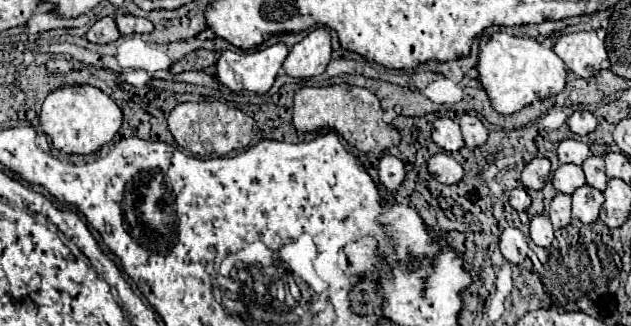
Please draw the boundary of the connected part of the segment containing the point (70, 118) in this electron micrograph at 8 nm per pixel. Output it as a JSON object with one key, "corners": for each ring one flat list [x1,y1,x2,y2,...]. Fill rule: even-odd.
{"corners":[[65,85,47,95,39,113,39,121,57,149,61,149,63,153,87,155,95,153,117,135,123,121,123,113,117,103,97,87]]}

